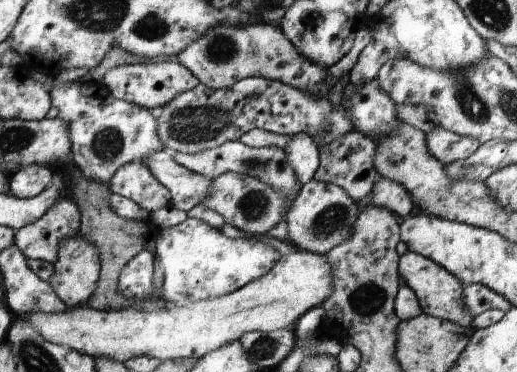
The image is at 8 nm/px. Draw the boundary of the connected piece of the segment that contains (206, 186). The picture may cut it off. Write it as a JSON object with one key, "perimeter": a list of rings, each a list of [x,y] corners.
{"perimeter":[[[169,150],[152,154],[141,162],[149,166],[160,182],[172,191],[173,207],[179,210],[187,212],[195,208],[210,194],[213,179],[181,166]]]}

